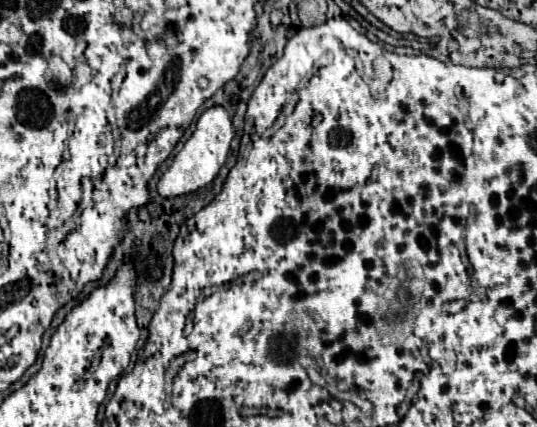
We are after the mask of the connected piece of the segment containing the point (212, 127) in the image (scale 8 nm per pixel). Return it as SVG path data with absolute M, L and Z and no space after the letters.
M223 107L207 109L199 117L197 127L195 127L193 135L189 137L189 141L185 143L185 147L175 155L169 169L161 175L161 179L157 183L158 194L165 198L176 197L195 192L197 189L209 185L227 159L231 139L233 139L233 127L231 127L229 113Z

